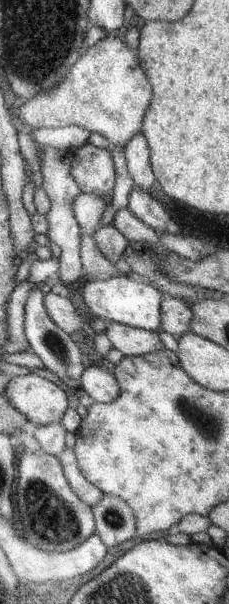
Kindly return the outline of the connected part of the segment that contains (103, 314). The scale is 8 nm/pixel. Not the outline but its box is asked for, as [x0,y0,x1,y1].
[80,275,162,331]

